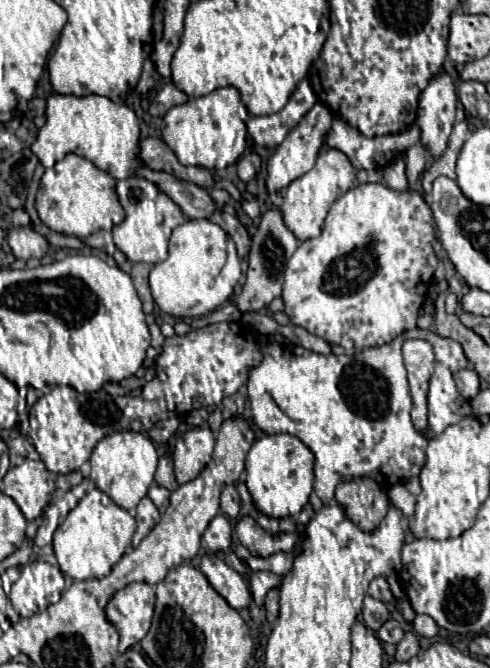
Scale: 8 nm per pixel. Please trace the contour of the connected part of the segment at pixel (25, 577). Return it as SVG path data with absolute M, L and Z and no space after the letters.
M34 561L22 567L20 579L12 585L10 601L20 617L32 617L58 603L64 591L64 573L48 561Z

